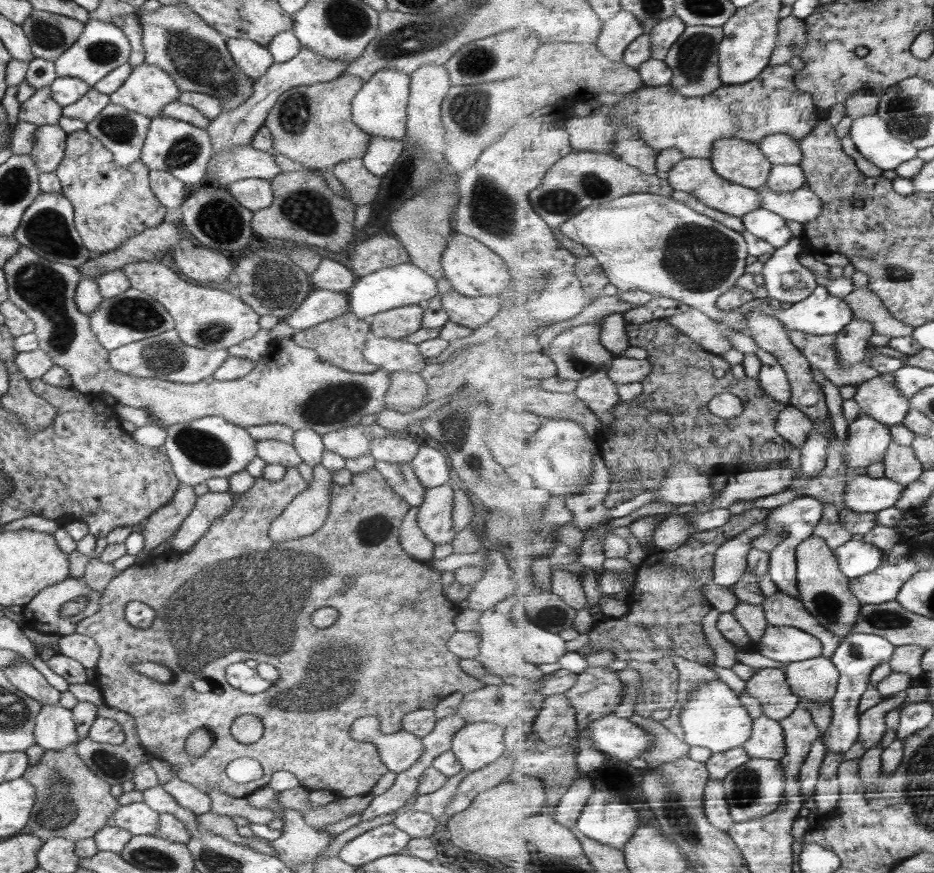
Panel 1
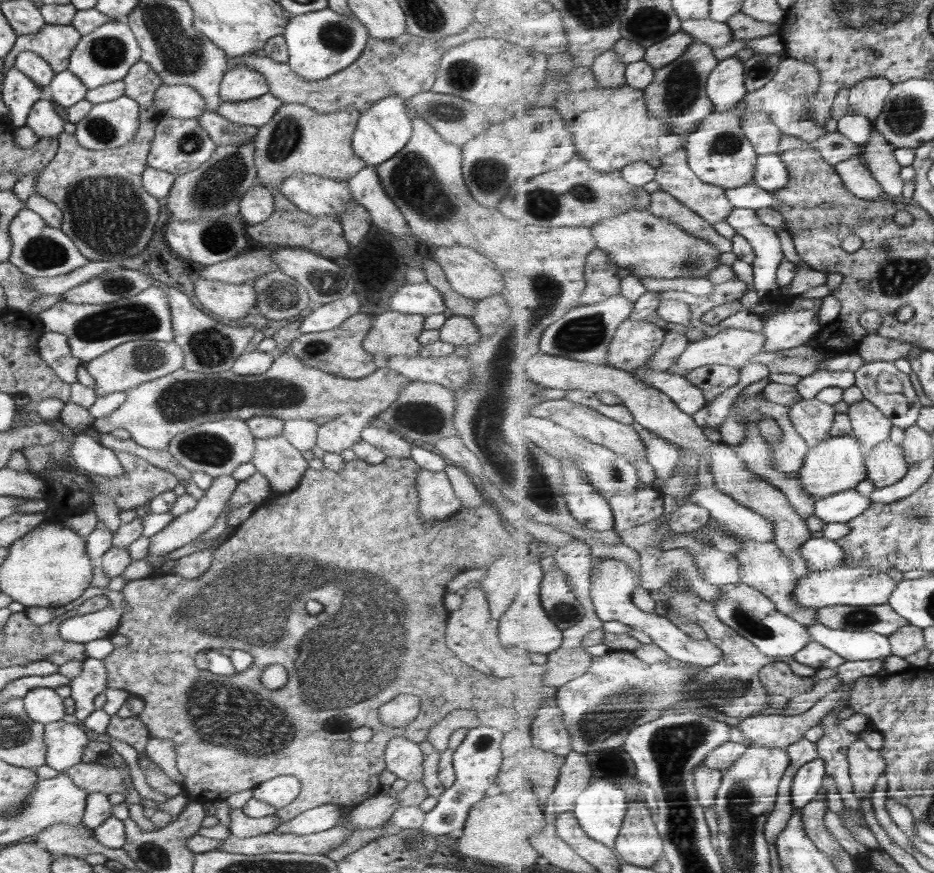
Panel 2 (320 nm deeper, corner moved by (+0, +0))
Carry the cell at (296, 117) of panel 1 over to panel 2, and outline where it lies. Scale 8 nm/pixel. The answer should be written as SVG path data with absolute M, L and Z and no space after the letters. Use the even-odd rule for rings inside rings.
M283 103L270 122L259 128L254 139L257 184L273 192L274 189L278 190L285 178L301 172L348 181L366 166L352 149L352 138L360 115L361 112L355 106L346 106L330 114L320 114L309 106Z

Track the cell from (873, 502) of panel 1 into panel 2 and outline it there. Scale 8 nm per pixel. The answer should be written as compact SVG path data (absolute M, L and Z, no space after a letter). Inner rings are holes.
M857 489L844 490L817 503L817 516L826 523L852 522L874 506L874 499Z

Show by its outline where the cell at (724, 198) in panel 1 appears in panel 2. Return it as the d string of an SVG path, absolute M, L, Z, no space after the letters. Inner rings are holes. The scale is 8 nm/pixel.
M680 148L678 152L662 157L663 163L657 168L656 181L663 190L673 194L680 202L684 202L686 206L697 211L716 226L718 223L726 221L736 208L733 202L730 202L728 189L704 182L689 163L689 157L687 148Z

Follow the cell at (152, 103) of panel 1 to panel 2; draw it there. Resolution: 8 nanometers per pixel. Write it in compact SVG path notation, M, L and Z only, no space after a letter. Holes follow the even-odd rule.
M166 85L155 90L153 100L158 118L196 119L205 110L204 97L188 85Z

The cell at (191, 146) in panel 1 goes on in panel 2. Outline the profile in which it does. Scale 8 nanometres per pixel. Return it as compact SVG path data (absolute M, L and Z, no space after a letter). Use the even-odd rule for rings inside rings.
M158 118L155 136L147 156L147 166L179 177L202 166L214 154L216 146L196 119Z

